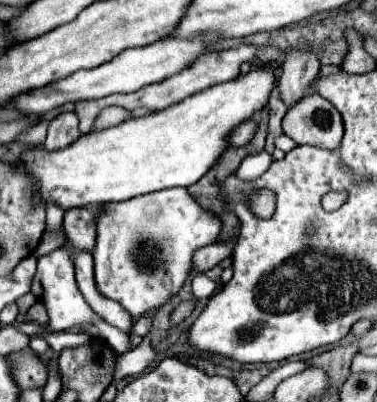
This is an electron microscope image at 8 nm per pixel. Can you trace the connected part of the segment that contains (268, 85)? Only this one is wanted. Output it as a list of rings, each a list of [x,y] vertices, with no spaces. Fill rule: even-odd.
[[[260,65],[260,67],[254,67],[246,75],[208,87],[206,91],[200,91],[198,95],[190,95],[174,107],[162,109],[146,117],[128,119],[106,131],[92,131],[88,135],[82,135],[76,143],[72,143],[66,149],[52,151],[52,153],[44,151],[42,147],[26,149],[22,153],[22,159],[24,159],[22,165],[26,165],[26,171],[34,179],[38,179],[36,189],[42,201],[44,203],[54,201],[62,209],[126,201],[126,199],[144,195],[148,191],[160,191],[160,189],[170,189],[170,187],[190,187],[202,175],[206,175],[206,171],[214,167],[214,163],[218,161],[218,155],[222,155],[222,151],[228,149],[230,133],[240,123],[244,123],[246,119],[250,119],[254,113],[262,111],[268,105],[274,83],[276,83],[276,65]]]

